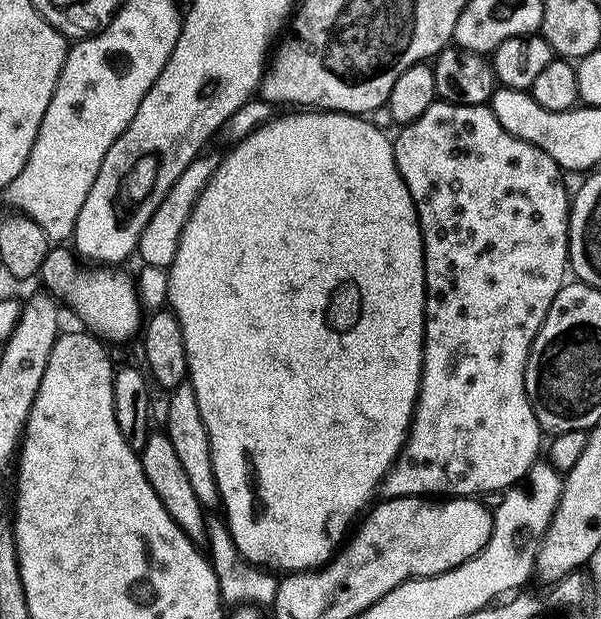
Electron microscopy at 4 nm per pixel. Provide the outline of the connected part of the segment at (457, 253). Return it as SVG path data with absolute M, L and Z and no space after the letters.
M436 101L428 109L428 113L424 113L424 117L420 117L415 123L405 124L401 128L402 131L393 140L394 156L396 157L396 165L398 171L402 175L402 180L408 185L408 189L412 193L412 201L418 210L418 224L422 227L422 244L424 245L424 253L426 254L426 352L424 353L424 361L422 362L422 392L418 394L418 410L414 412L414 421L410 424L410 435L406 439L406 446L398 455L398 459L394 462L393 469L386 474L386 482L382 484L380 491L386 499L416 499L419 497L486 497L482 495L494 495L505 493L511 487L517 487L519 483L525 479L526 474L537 465L540 461L538 455L542 451L542 438L544 432L542 426L538 424L536 413L530 404L530 398L526 392L526 366L530 360L530 350L534 347L534 339L540 333L540 329L544 325L544 321L548 317L548 313L552 309L552 305L556 301L556 297L562 292L563 287L568 283L568 272L570 271L570 208L572 206L571 192L566 192L566 183L564 172L561 167L556 165L556 161L552 161L552 157L548 157L548 153L544 153L540 149L536 149L532 145L528 145L524 141L520 141L516 137L509 135L504 129L504 125L500 125L500 121L495 117L494 112L489 106L485 107L465 107L464 105L452 105Z

